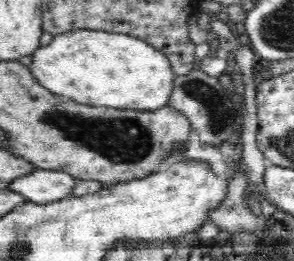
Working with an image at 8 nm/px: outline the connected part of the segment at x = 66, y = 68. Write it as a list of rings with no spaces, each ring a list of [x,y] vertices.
[[[73,30],[59,34],[46,46],[40,45],[31,56],[32,63],[28,67],[44,88],[52,90],[52,94],[78,98],[78,102],[86,102],[92,106],[148,111],[162,109],[169,104],[174,89],[176,76],[167,55],[162,50],[156,50],[151,43],[129,34],[112,34],[103,30]]]

